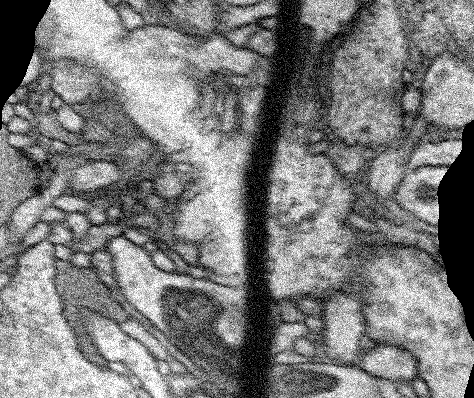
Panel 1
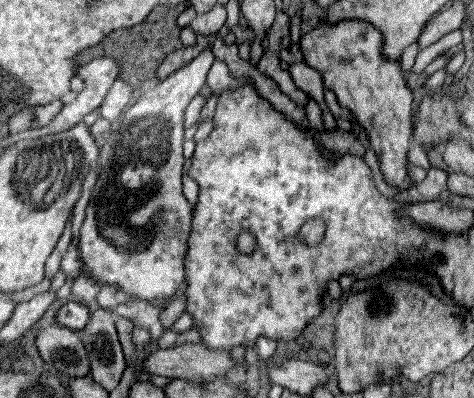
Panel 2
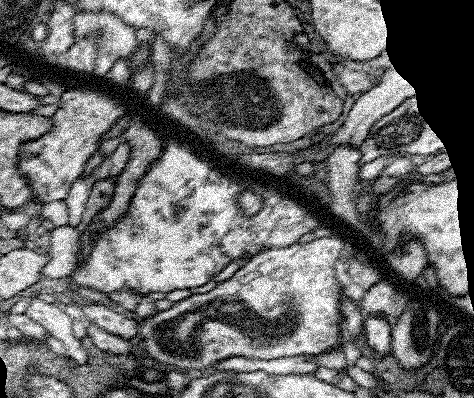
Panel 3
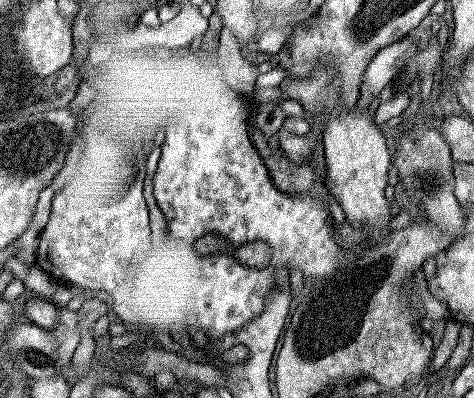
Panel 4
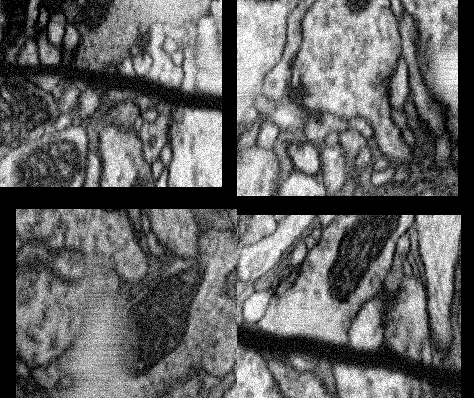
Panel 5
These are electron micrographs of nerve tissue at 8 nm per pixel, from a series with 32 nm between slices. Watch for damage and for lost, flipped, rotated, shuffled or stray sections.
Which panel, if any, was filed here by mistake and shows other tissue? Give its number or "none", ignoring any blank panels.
none

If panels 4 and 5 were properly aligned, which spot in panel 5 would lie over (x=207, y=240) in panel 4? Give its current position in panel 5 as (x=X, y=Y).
(x=26, y=252)

